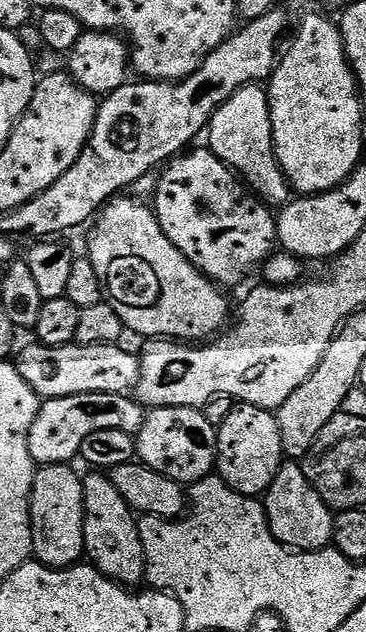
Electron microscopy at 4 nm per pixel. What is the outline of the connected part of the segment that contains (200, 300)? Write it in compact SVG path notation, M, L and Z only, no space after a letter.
M119 194L115 196L113 200L109 201L109 203L103 207L102 211L98 213L89 231L90 230L90 249L88 249L90 261L92 262L92 266L96 266L96 274L100 274L100 278L104 282L104 292L108 297L109 304L114 307L116 314L120 314L123 325L125 325L129 331L131 328L132 331L139 332L142 338L169 338L179 342L206 342L211 338L217 337L219 333L227 327L228 321L232 316L232 308L230 312L230 304L226 301L225 294L222 293L225 291L223 291L219 285L215 284L209 276L204 275L204 273L162 233L162 227L158 225L158 217L155 216L153 207L151 207L149 203L143 202L141 199L135 198L130 194Z

